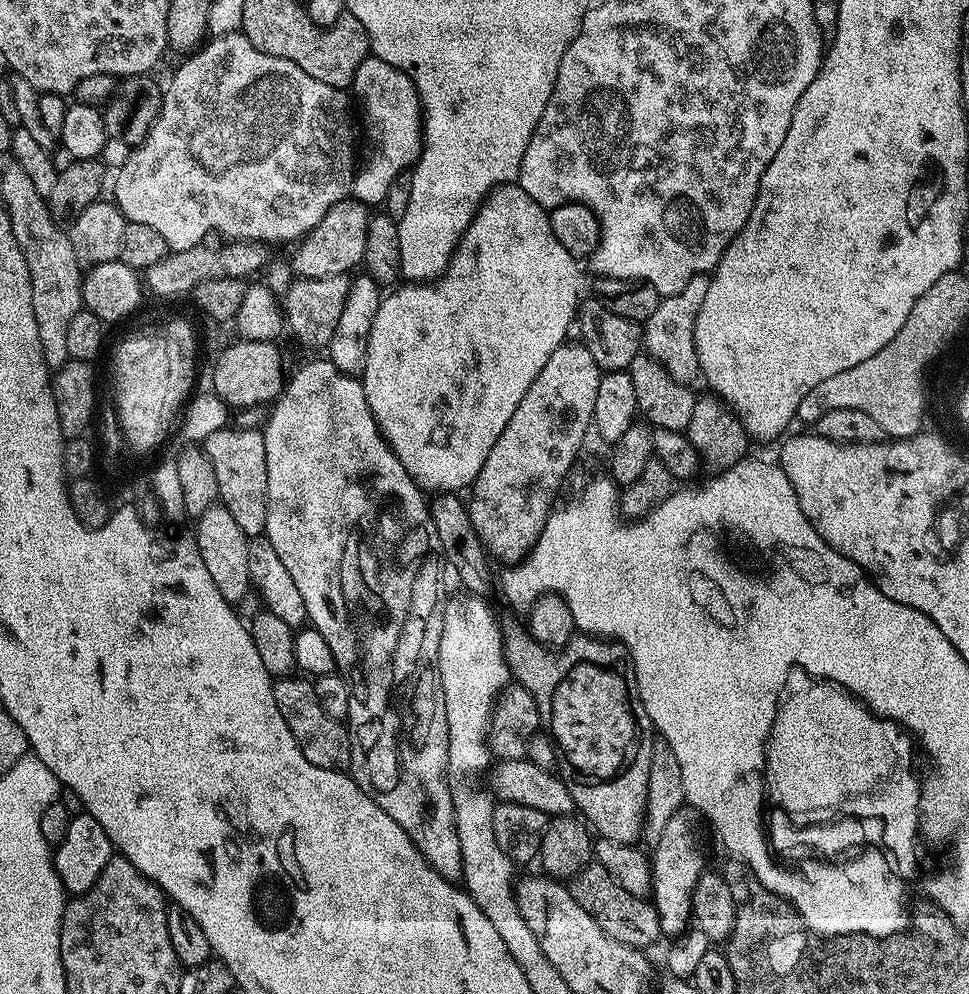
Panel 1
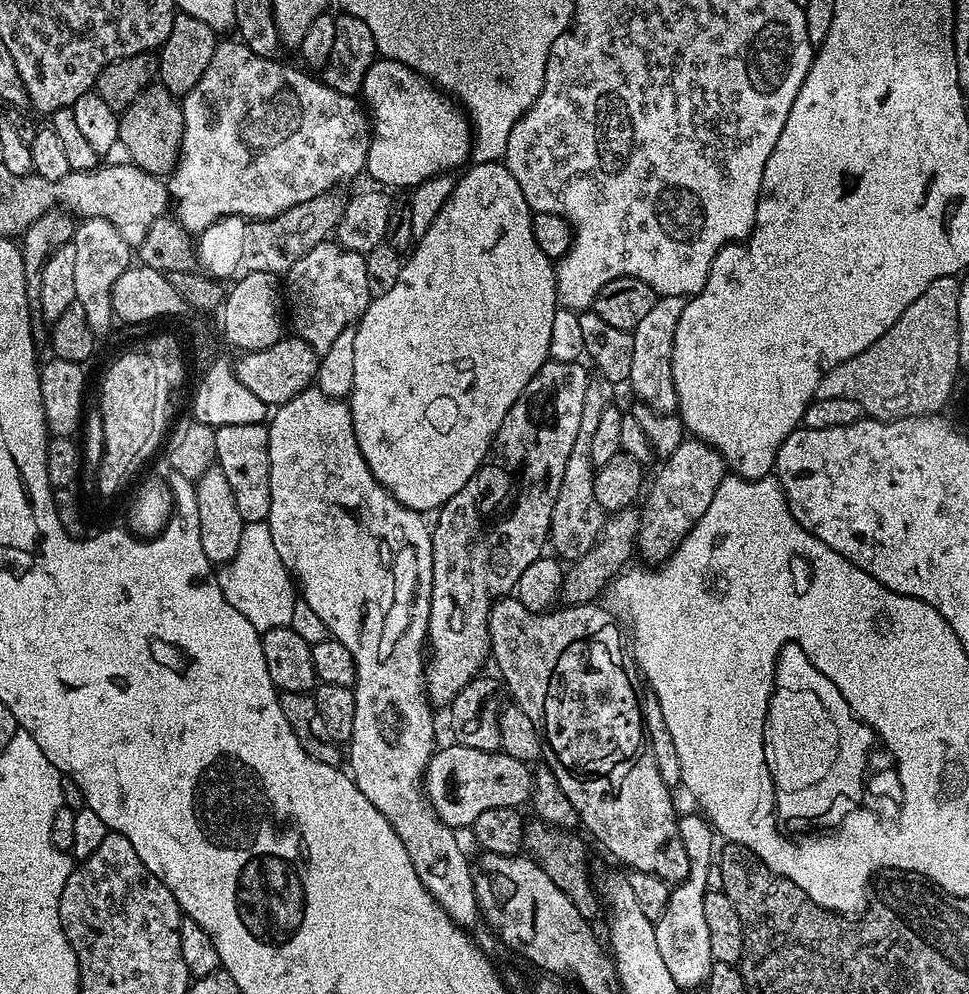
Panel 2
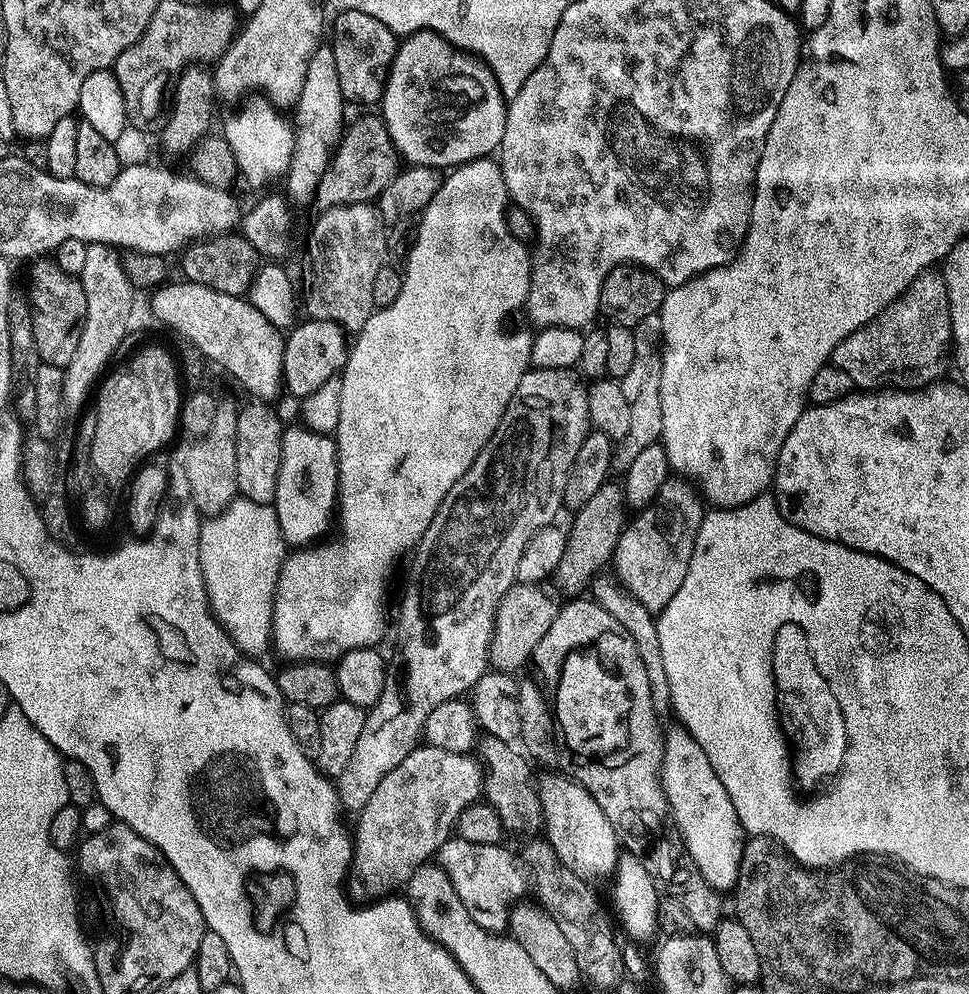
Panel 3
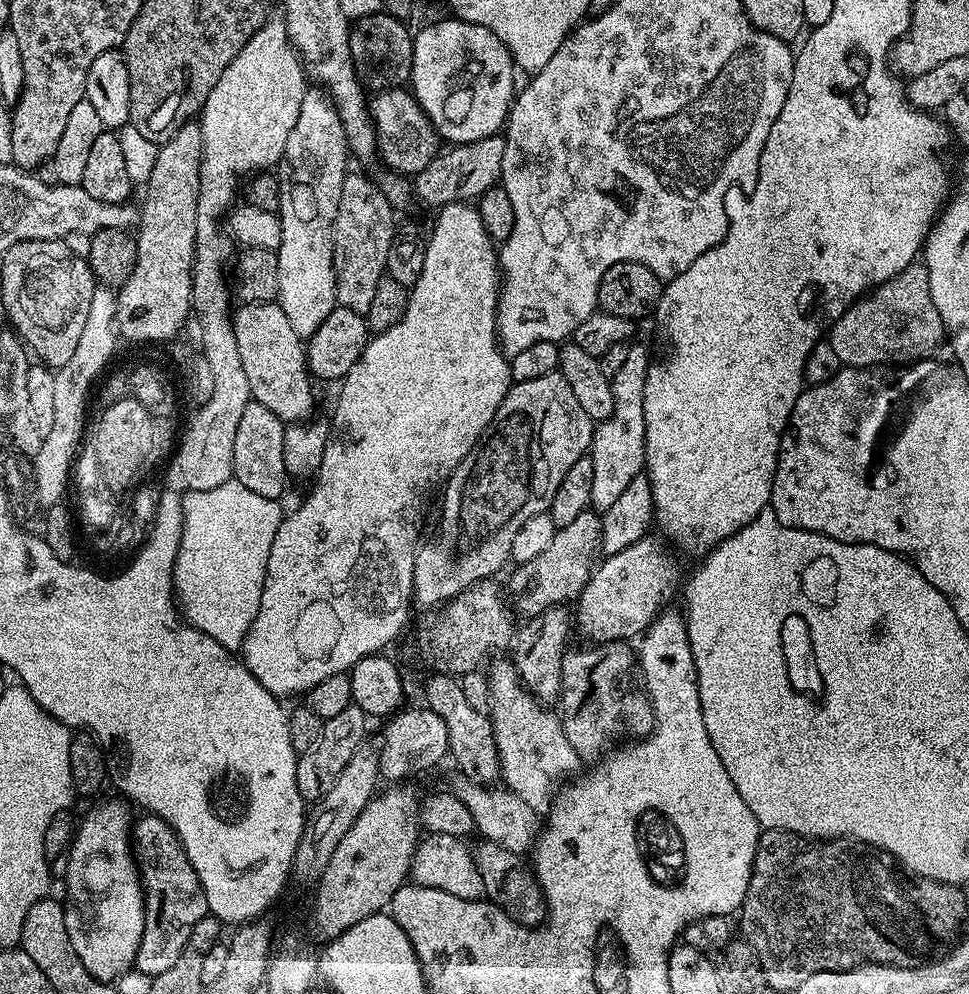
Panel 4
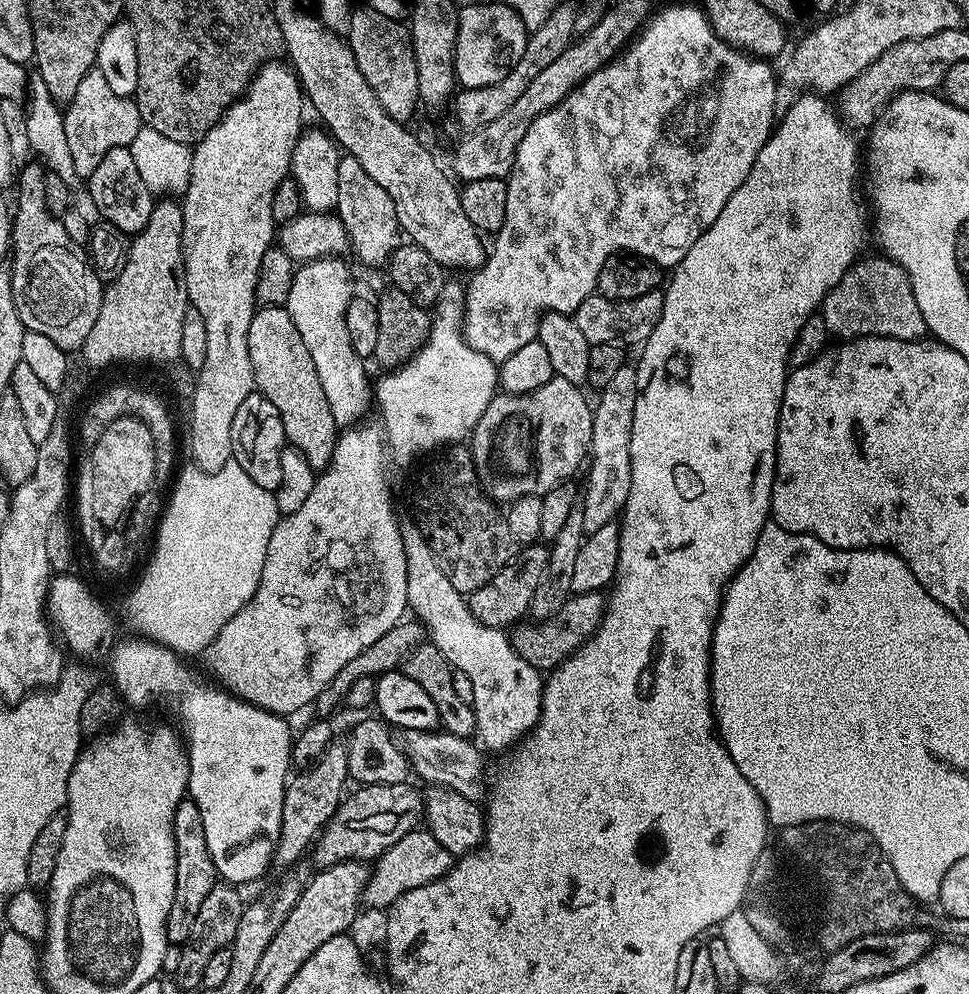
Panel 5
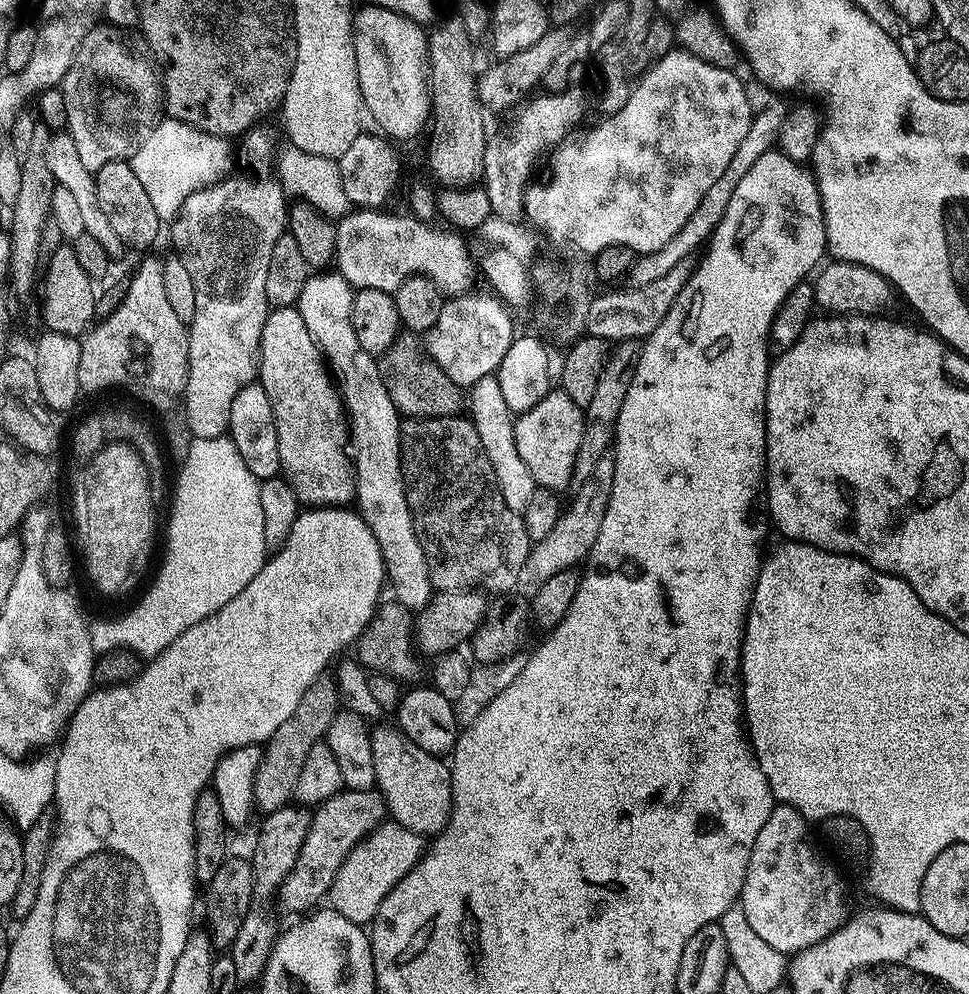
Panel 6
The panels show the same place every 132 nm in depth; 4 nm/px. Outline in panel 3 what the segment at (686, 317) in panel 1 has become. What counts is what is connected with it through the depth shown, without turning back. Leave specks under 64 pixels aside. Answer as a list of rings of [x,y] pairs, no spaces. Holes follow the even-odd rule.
[[[659,312],[650,314],[650,318],[642,318],[638,326],[632,329],[634,334],[634,363],[630,366],[630,374],[620,381],[622,394],[626,394],[626,402],[630,402],[630,434],[622,442],[625,457],[631,458],[638,450],[646,450],[646,446],[657,443],[664,427],[662,426],[662,362],[664,353],[662,345],[662,318]]]

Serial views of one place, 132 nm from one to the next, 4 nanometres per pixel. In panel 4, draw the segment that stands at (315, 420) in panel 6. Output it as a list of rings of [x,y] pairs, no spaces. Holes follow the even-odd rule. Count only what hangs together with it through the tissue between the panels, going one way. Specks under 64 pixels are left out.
[[[279,303],[237,307],[232,316],[232,329],[242,357],[242,370],[246,370],[246,382],[250,382],[252,400],[266,406],[266,410],[274,410],[285,422],[307,421],[313,415],[316,396],[312,393],[314,380],[308,370],[306,344],[301,336],[294,334],[294,326],[290,326]]]

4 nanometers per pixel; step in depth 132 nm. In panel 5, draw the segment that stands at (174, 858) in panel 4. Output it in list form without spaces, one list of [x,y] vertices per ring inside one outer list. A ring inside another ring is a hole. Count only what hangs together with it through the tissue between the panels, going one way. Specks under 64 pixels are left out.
[[[185,798],[174,816],[174,846],[176,847],[176,881],[174,882],[174,902],[168,915],[168,942],[172,946],[183,946],[192,939],[194,918],[206,902],[206,894],[214,890],[218,883],[214,858],[206,848],[206,830],[202,826],[202,814],[191,798]]]

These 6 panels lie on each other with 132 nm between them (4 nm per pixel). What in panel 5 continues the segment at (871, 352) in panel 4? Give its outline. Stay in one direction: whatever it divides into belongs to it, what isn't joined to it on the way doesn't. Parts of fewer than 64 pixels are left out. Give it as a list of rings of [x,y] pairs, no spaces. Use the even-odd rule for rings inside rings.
[[[876,254],[873,260],[861,258],[852,264],[828,291],[818,312],[825,320],[829,337],[840,342],[863,336],[919,340],[928,332],[926,318],[922,318],[922,310],[918,310],[914,286],[910,286],[904,265],[895,264],[880,254]]]

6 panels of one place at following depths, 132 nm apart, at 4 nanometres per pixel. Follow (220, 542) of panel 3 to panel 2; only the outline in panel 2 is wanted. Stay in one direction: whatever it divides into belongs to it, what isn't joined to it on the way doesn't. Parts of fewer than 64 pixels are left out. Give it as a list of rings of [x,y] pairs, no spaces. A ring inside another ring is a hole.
[[[245,523],[240,545],[231,560],[219,569],[218,579],[226,602],[234,606],[238,614],[245,616],[257,632],[263,634],[275,628],[289,627],[293,623],[292,615],[296,612],[298,592],[288,567],[282,558],[278,558],[278,550],[274,550],[274,538],[270,538],[267,523]]]

